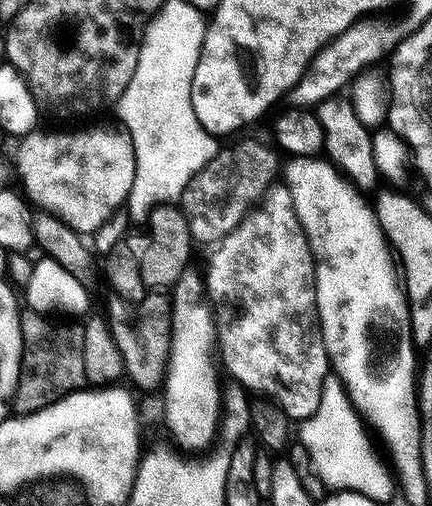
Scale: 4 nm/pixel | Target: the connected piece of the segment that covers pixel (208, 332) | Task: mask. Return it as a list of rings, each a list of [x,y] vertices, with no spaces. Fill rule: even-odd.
[[[188,269],[181,273],[181,277],[178,281],[175,282],[175,286],[173,288],[173,294],[175,296],[171,299],[171,309],[173,311],[173,315],[171,314],[171,322],[172,322],[172,334],[171,334],[171,357],[170,364],[167,368],[166,380],[165,380],[165,388],[167,387],[167,392],[163,395],[163,415],[167,418],[167,427],[171,430],[171,435],[173,438],[177,439],[179,442],[184,443],[187,447],[207,447],[210,448],[212,446],[211,438],[216,438],[217,428],[221,423],[221,387],[219,391],[219,379],[215,376],[215,367],[217,371],[217,359],[216,359],[216,351],[217,351],[217,332],[215,330],[215,316],[213,314],[212,308],[209,306],[208,300],[205,298],[205,279],[202,274],[199,275],[194,269]]]

